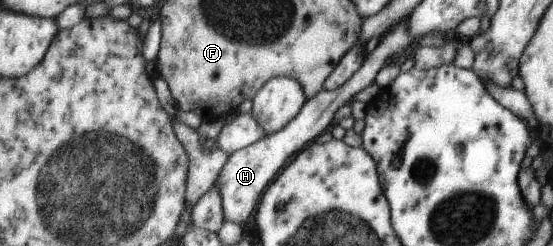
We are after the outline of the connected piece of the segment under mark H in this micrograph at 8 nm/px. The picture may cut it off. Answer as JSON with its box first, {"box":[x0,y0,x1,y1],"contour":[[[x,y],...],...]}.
{"box":[214,17,414,226],"contour":[[[406,17],[398,25],[394,25],[390,31],[384,33],[375,49],[367,55],[358,71],[344,85],[341,85],[338,89],[320,90],[316,97],[305,101],[296,117],[293,117],[292,121],[289,121],[280,131],[268,134],[264,139],[230,154],[228,161],[224,164],[220,175],[218,175],[218,179],[214,181],[214,187],[218,187],[218,195],[220,195],[225,221],[238,223],[240,226],[245,225],[246,219],[258,207],[260,197],[270,185],[270,181],[276,179],[276,175],[280,173],[280,170],[299,151],[302,151],[312,139],[317,140],[321,134],[324,134],[324,131],[328,129],[328,125],[334,121],[334,116],[340,107],[351,103],[356,94],[375,82],[376,75],[386,65],[389,58],[398,52],[404,53],[408,49],[414,41],[414,37],[410,37],[408,29],[410,27],[408,27],[408,17]]]}

